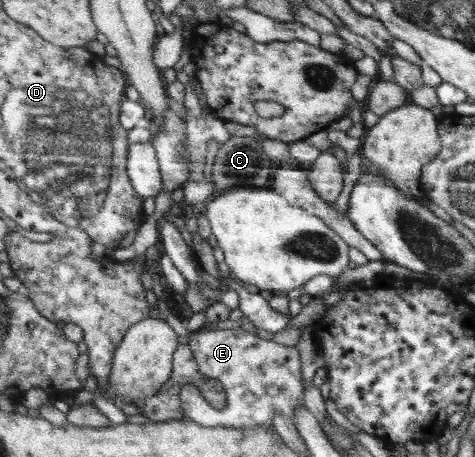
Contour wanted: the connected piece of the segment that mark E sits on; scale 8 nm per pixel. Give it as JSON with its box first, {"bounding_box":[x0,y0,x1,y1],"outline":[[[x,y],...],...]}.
{"bounding_box":[179,328,303,436],"outline":[[[242,328],[203,331],[203,333],[197,333],[196,331],[196,333],[189,335],[188,346],[193,353],[199,373],[209,377],[208,379],[217,379],[227,393],[227,404],[219,410],[211,407],[196,386],[193,384],[183,385],[181,391],[179,391],[181,410],[191,419],[191,422],[197,422],[202,426],[225,426],[237,429],[240,427],[267,426],[275,436],[280,436],[273,429],[273,416],[277,412],[281,412],[283,416],[287,416],[291,422],[295,423],[293,412],[303,402],[303,397],[301,397],[303,395],[302,366],[299,365],[300,354],[295,347],[284,346],[273,341],[269,336],[248,332]]]}

